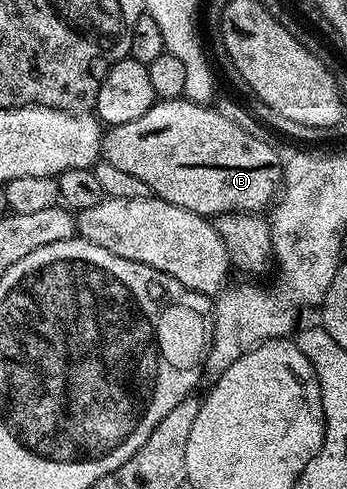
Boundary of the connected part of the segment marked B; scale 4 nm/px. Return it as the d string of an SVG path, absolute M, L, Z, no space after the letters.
M183 97L162 99L146 109L138 121L126 121L126 125L108 127L102 135L102 159L150 185L155 198L193 211L196 215L256 215L267 212L281 190L282 155L280 159L279 153L270 144L263 143L248 130L247 126L239 127L234 125L234 121L226 121L219 109L203 103L192 103Z

